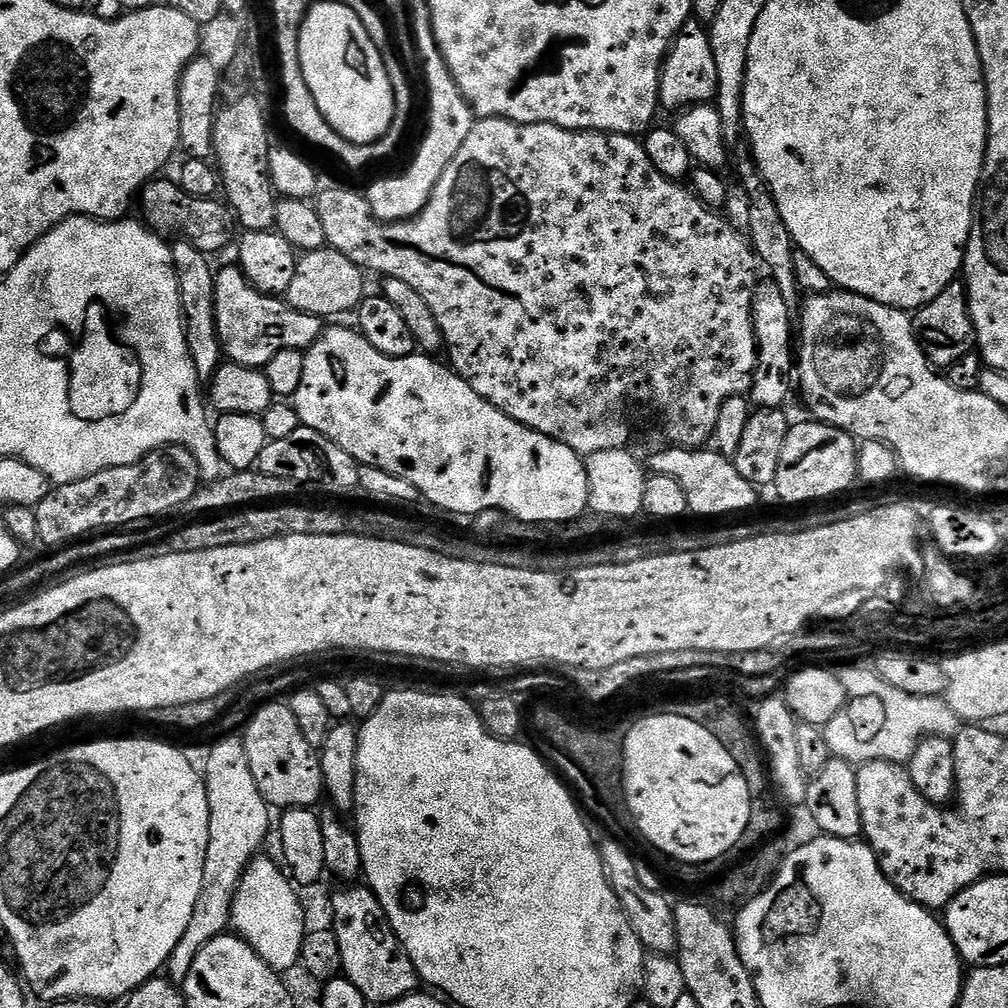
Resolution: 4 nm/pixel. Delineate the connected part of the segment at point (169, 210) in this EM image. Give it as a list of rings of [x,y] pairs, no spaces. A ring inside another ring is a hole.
[[[157,178],[144,185],[139,197],[138,208],[144,211],[143,223],[157,234],[177,232],[177,237],[189,240],[198,250],[215,254],[220,252],[232,240],[234,217],[219,199],[203,200],[194,198],[181,190],[175,179]]]

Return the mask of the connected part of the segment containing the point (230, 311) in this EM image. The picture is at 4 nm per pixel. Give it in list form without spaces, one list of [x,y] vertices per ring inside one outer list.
[[[239,267],[220,268],[216,273],[216,329],[223,355],[233,364],[264,369],[283,348],[307,350],[322,331],[322,320],[291,308],[279,296],[267,296],[249,284]]]

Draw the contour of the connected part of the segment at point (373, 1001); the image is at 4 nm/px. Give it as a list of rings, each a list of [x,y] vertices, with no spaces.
[[[344,886],[341,892],[333,894],[330,927],[338,938],[338,947],[342,949],[343,976],[358,986],[358,994],[362,994],[369,1005],[386,1006],[413,995],[421,979],[397,942],[394,930],[372,889],[367,886],[356,887],[360,886]]]

